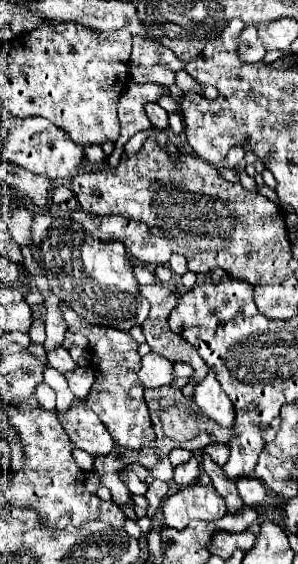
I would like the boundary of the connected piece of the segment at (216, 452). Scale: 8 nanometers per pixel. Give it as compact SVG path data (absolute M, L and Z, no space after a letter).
M213 443L213 445L209 445L205 451L207 451L207 455L209 455L219 467L223 467L223 463L225 463L227 457L229 457L229 447L223 445L223 443Z

